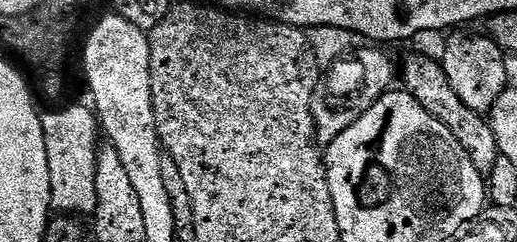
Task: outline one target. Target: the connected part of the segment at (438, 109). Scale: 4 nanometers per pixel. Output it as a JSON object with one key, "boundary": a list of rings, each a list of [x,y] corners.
{"boundary":[[[409,55],[402,67],[400,64],[399,79],[400,82],[401,79],[405,82],[402,83],[404,90],[413,95],[415,101],[419,101],[419,105],[423,105],[427,113],[431,113],[431,117],[443,121],[443,125],[447,125],[447,129],[455,133],[459,145],[463,145],[471,161],[475,161],[475,169],[479,169],[481,175],[489,176],[501,156],[501,150],[495,141],[495,133],[491,129],[488,118],[482,112],[469,109],[459,99],[459,93],[455,93],[451,81],[447,81],[447,73],[441,68],[440,62],[434,56],[432,59],[429,55]]]}

